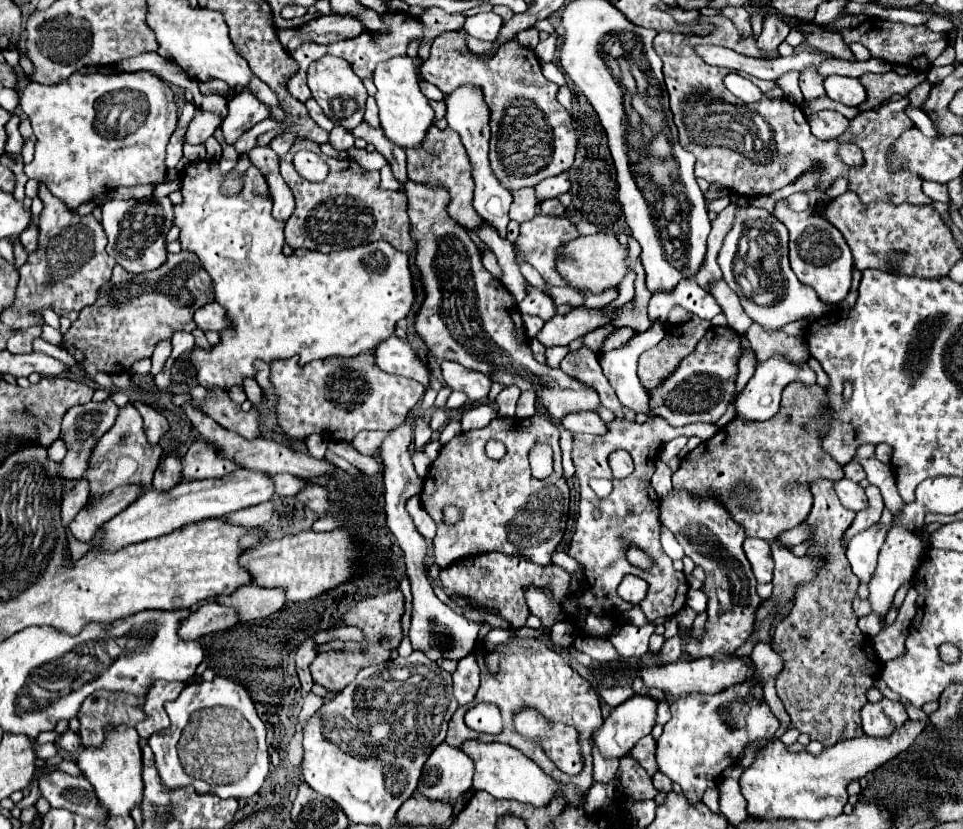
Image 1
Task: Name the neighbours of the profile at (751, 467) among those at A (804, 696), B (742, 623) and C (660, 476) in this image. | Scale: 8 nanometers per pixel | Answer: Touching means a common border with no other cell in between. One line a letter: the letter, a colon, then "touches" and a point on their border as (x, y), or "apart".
A: touches (812, 494)
B: touches (698, 494)
C: touches (671, 480)

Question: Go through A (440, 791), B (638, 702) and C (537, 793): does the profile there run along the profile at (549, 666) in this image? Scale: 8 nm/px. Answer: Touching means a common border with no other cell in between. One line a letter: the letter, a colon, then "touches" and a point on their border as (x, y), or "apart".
A: touches (452, 744)
B: touches (593, 732)
C: touches (527, 758)

